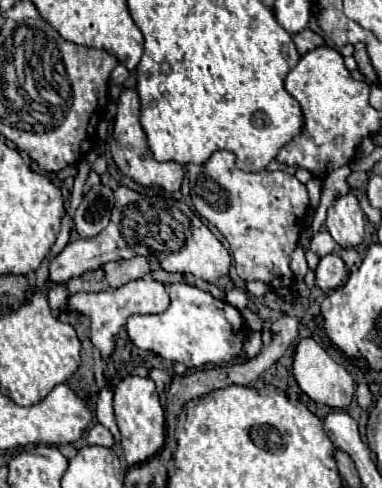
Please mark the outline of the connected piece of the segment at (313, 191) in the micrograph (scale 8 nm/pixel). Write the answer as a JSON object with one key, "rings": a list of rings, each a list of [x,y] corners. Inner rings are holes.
{"rings":[[[312,178],[312,180],[306,184],[306,188],[308,188],[308,194],[310,194],[310,206],[316,208],[318,202],[320,202],[320,192],[322,192],[322,184],[320,184],[320,180]]]}

